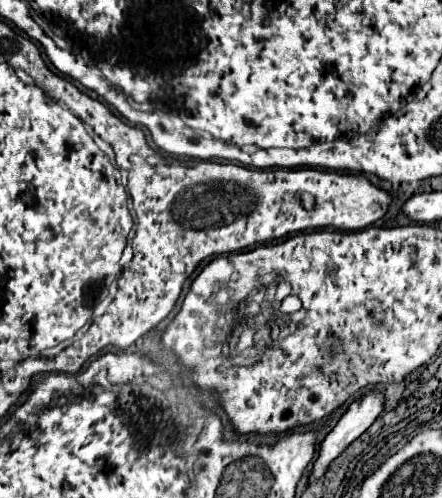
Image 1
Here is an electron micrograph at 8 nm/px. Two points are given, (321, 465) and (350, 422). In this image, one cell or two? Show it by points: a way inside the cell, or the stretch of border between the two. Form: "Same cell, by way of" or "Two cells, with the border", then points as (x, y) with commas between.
Same cell, by way of (329, 442)

